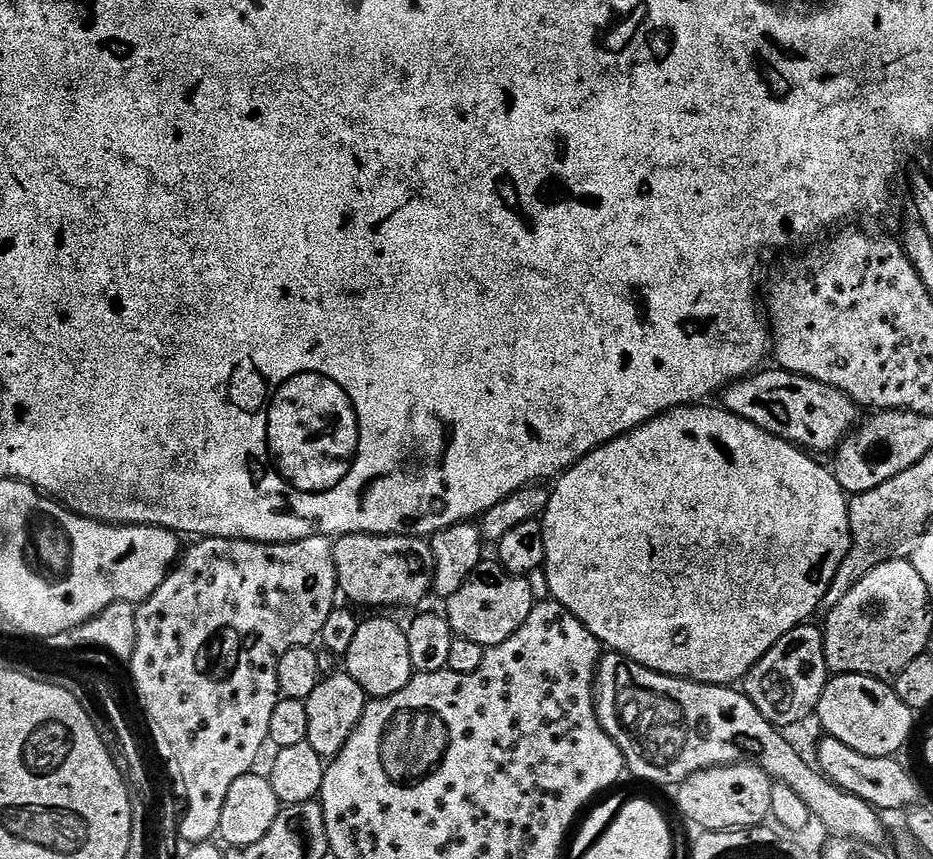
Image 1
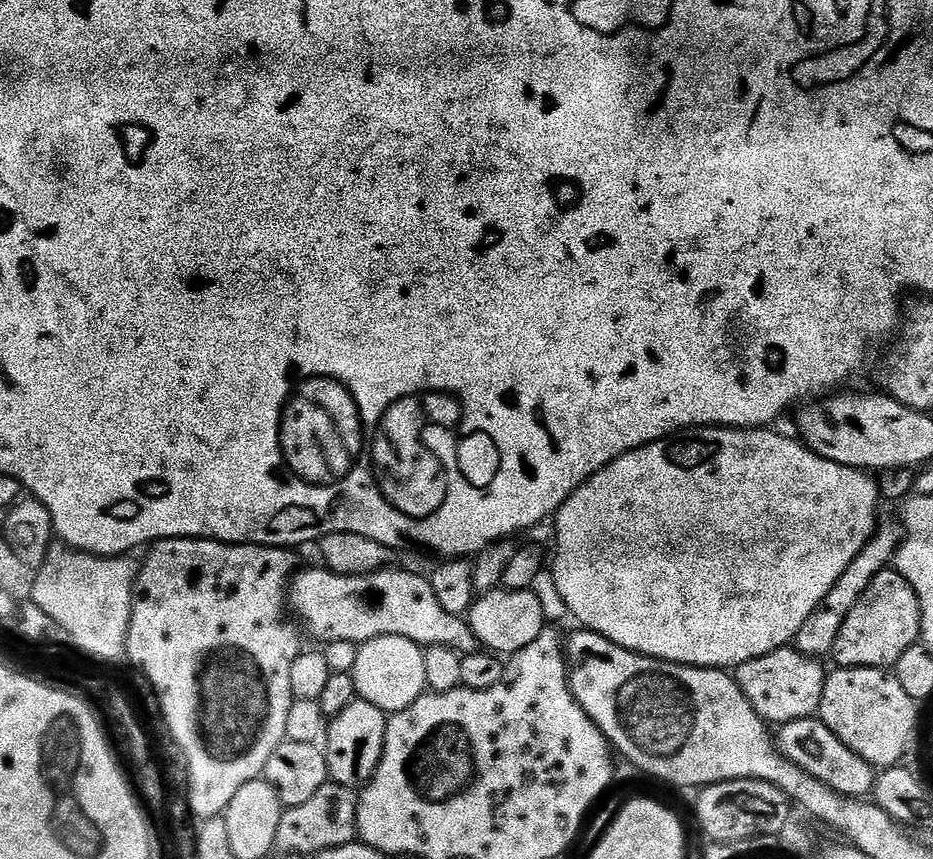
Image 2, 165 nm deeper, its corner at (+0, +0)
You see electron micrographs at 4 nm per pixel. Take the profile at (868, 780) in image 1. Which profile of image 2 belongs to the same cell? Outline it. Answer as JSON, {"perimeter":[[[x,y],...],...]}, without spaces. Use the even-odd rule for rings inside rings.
{"perimeter":[[[819,718],[795,720],[789,724],[779,725],[780,737],[774,743],[780,749],[780,755],[797,764],[803,772],[818,778],[826,786],[842,796],[864,798],[875,789],[877,769],[867,764],[850,746],[846,746]]]}

